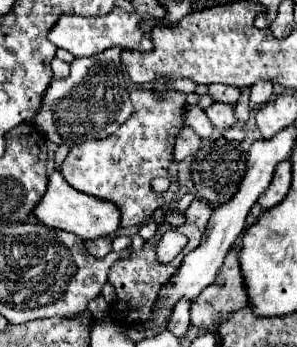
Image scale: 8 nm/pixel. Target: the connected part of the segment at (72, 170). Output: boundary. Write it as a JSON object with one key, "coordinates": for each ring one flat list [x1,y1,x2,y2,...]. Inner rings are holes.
{"coordinates":[[134,90,130,100,134,104,134,112,114,136,74,146,62,166,58,166,58,172,72,188,106,202,114,202,120,210,120,224,124,228,140,226,158,206,170,204,176,198,178,182,172,182,166,194,152,192,150,182,156,176,168,176,168,164,174,160,174,140,184,126,186,94,164,90,164,98,158,98,152,90]]}

